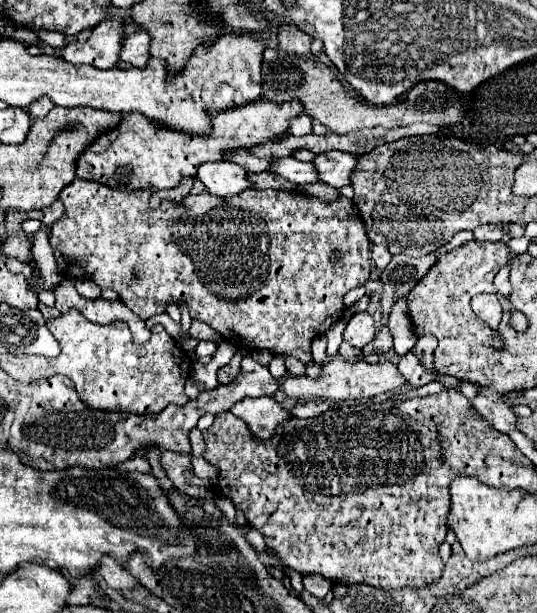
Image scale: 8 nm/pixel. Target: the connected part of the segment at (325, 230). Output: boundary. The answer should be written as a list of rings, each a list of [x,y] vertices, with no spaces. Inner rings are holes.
[[[74,179],[70,185],[66,185],[58,199],[64,203],[64,215],[52,225],[52,233],[50,233],[50,245],[54,249],[56,261],[60,271],[72,277],[88,277],[90,281],[94,281],[98,287],[102,289],[114,289],[120,299],[142,319],[148,319],[150,315],[156,313],[164,313],[168,303],[176,303],[180,299],[186,299],[188,309],[190,309],[190,317],[192,319],[200,319],[206,321],[208,325],[212,325],[212,329],[216,333],[220,333],[224,339],[232,341],[236,347],[240,349],[250,349],[250,351],[270,351],[272,355],[280,355],[280,357],[296,357],[300,359],[304,365],[308,365],[312,361],[312,351],[310,351],[310,343],[314,337],[324,335],[328,331],[330,325],[334,325],[336,321],[340,321],[342,317],[342,297],[362,285],[364,281],[368,281],[370,277],[370,241],[366,235],[366,229],[360,221],[360,213],[356,213],[356,205],[352,199],[340,197],[334,203],[322,203],[316,197],[298,193],[298,191],[276,191],[276,189],[266,189],[266,191],[256,191],[256,189],[248,189],[248,193],[240,193],[236,197],[208,197],[208,193],[200,193],[200,195],[188,195],[184,197],[180,203],[170,203],[170,201],[162,201],[162,205],[158,209],[152,209],[148,205],[150,201],[150,193],[140,193],[140,191],[120,191],[120,189],[108,189],[100,183],[94,181],[84,181],[84,179]],[[340,251],[340,261],[332,263],[330,257]]]

